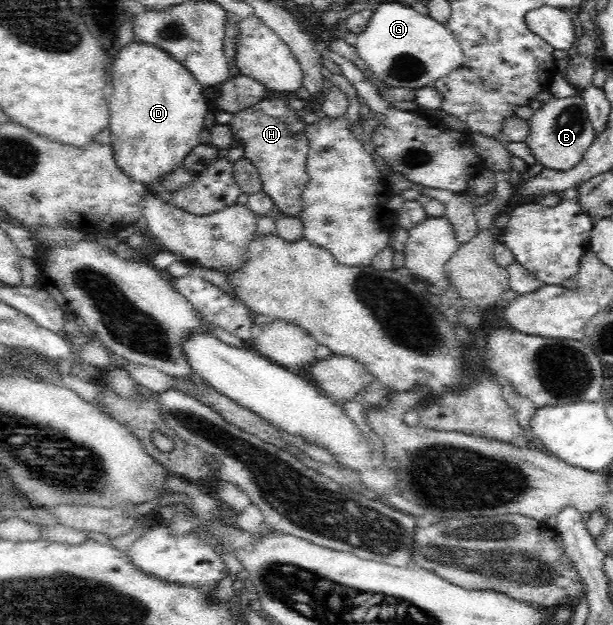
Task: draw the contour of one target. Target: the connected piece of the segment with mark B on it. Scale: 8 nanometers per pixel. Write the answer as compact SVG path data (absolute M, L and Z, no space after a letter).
M579 94L567 98L550 98L535 110L528 123L529 133L525 140L526 144L543 168L552 170L574 168L584 158L587 149L597 137L594 126L588 118L586 103Z

